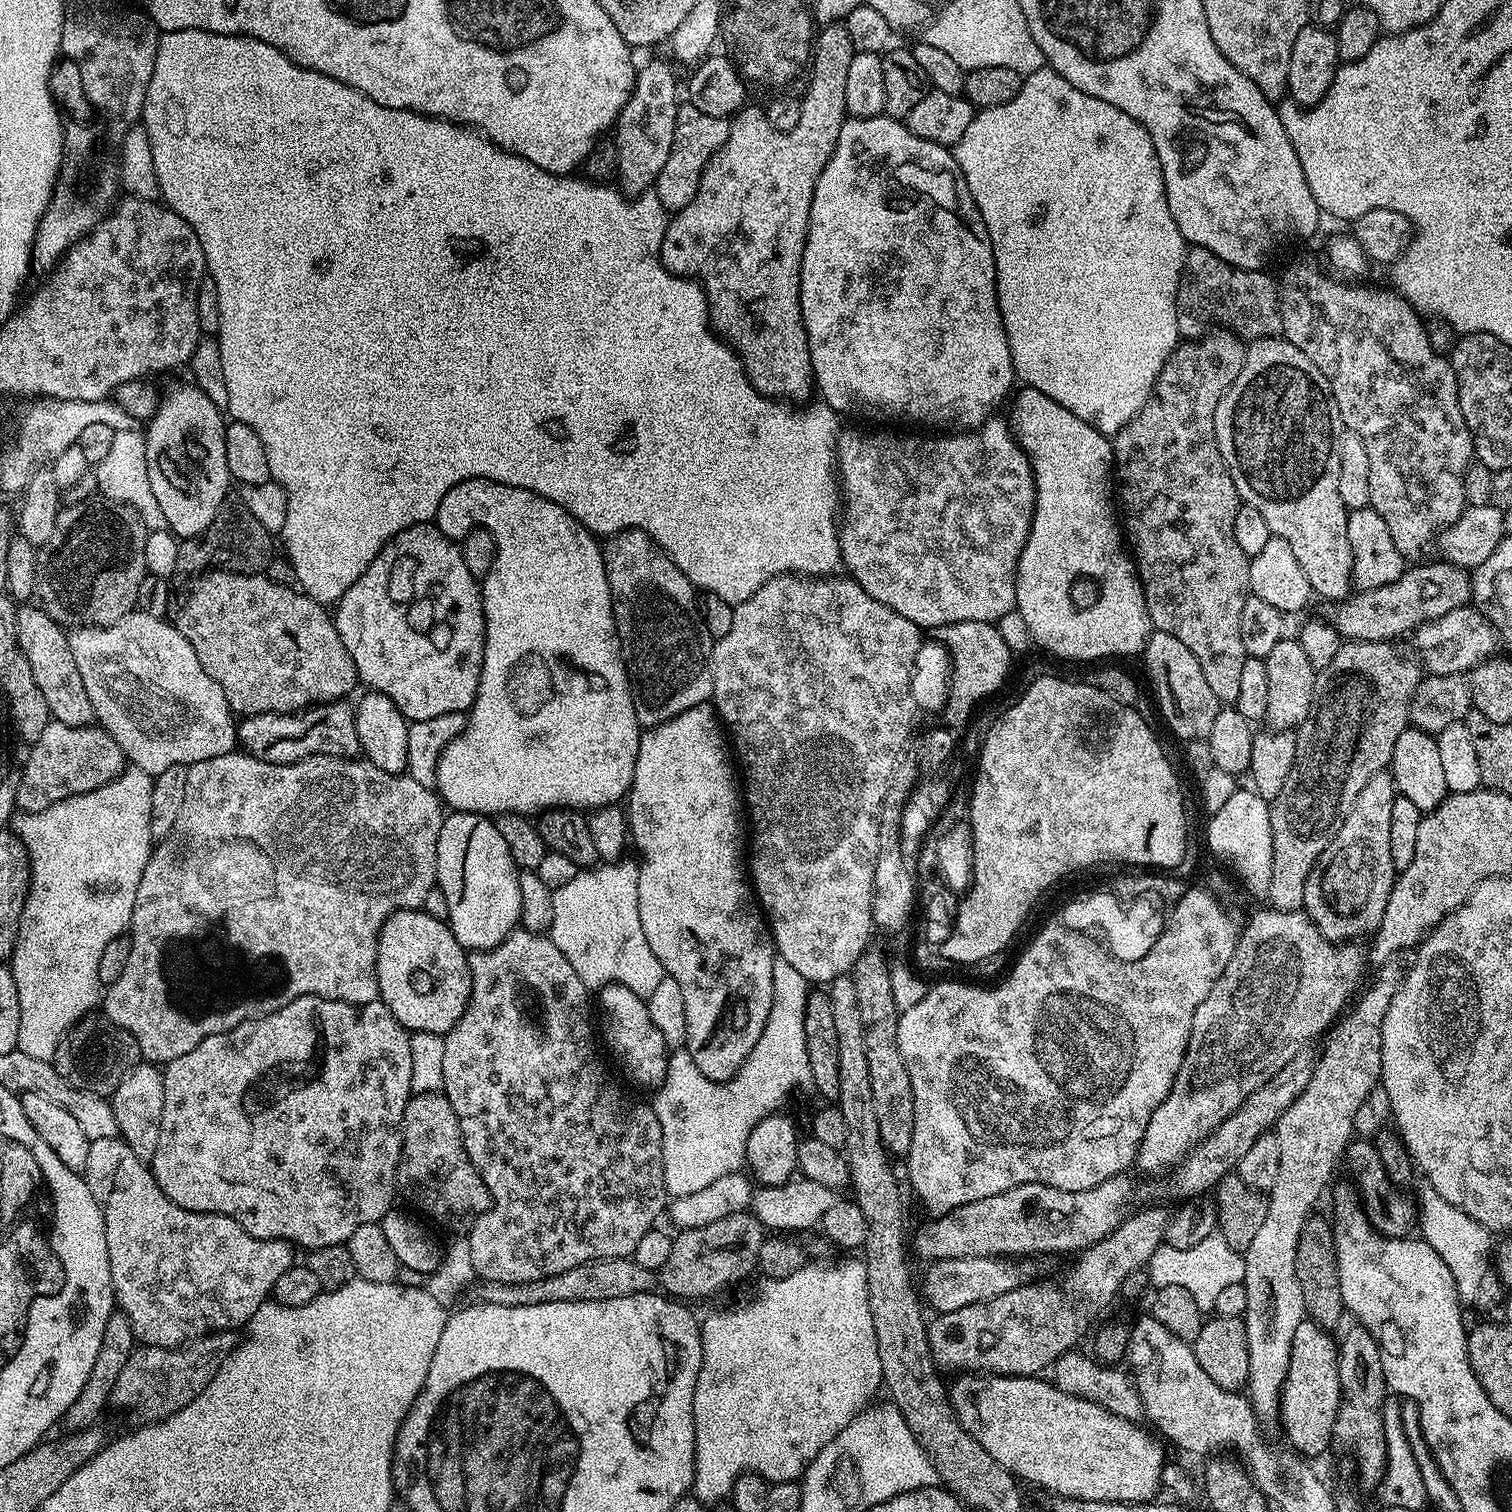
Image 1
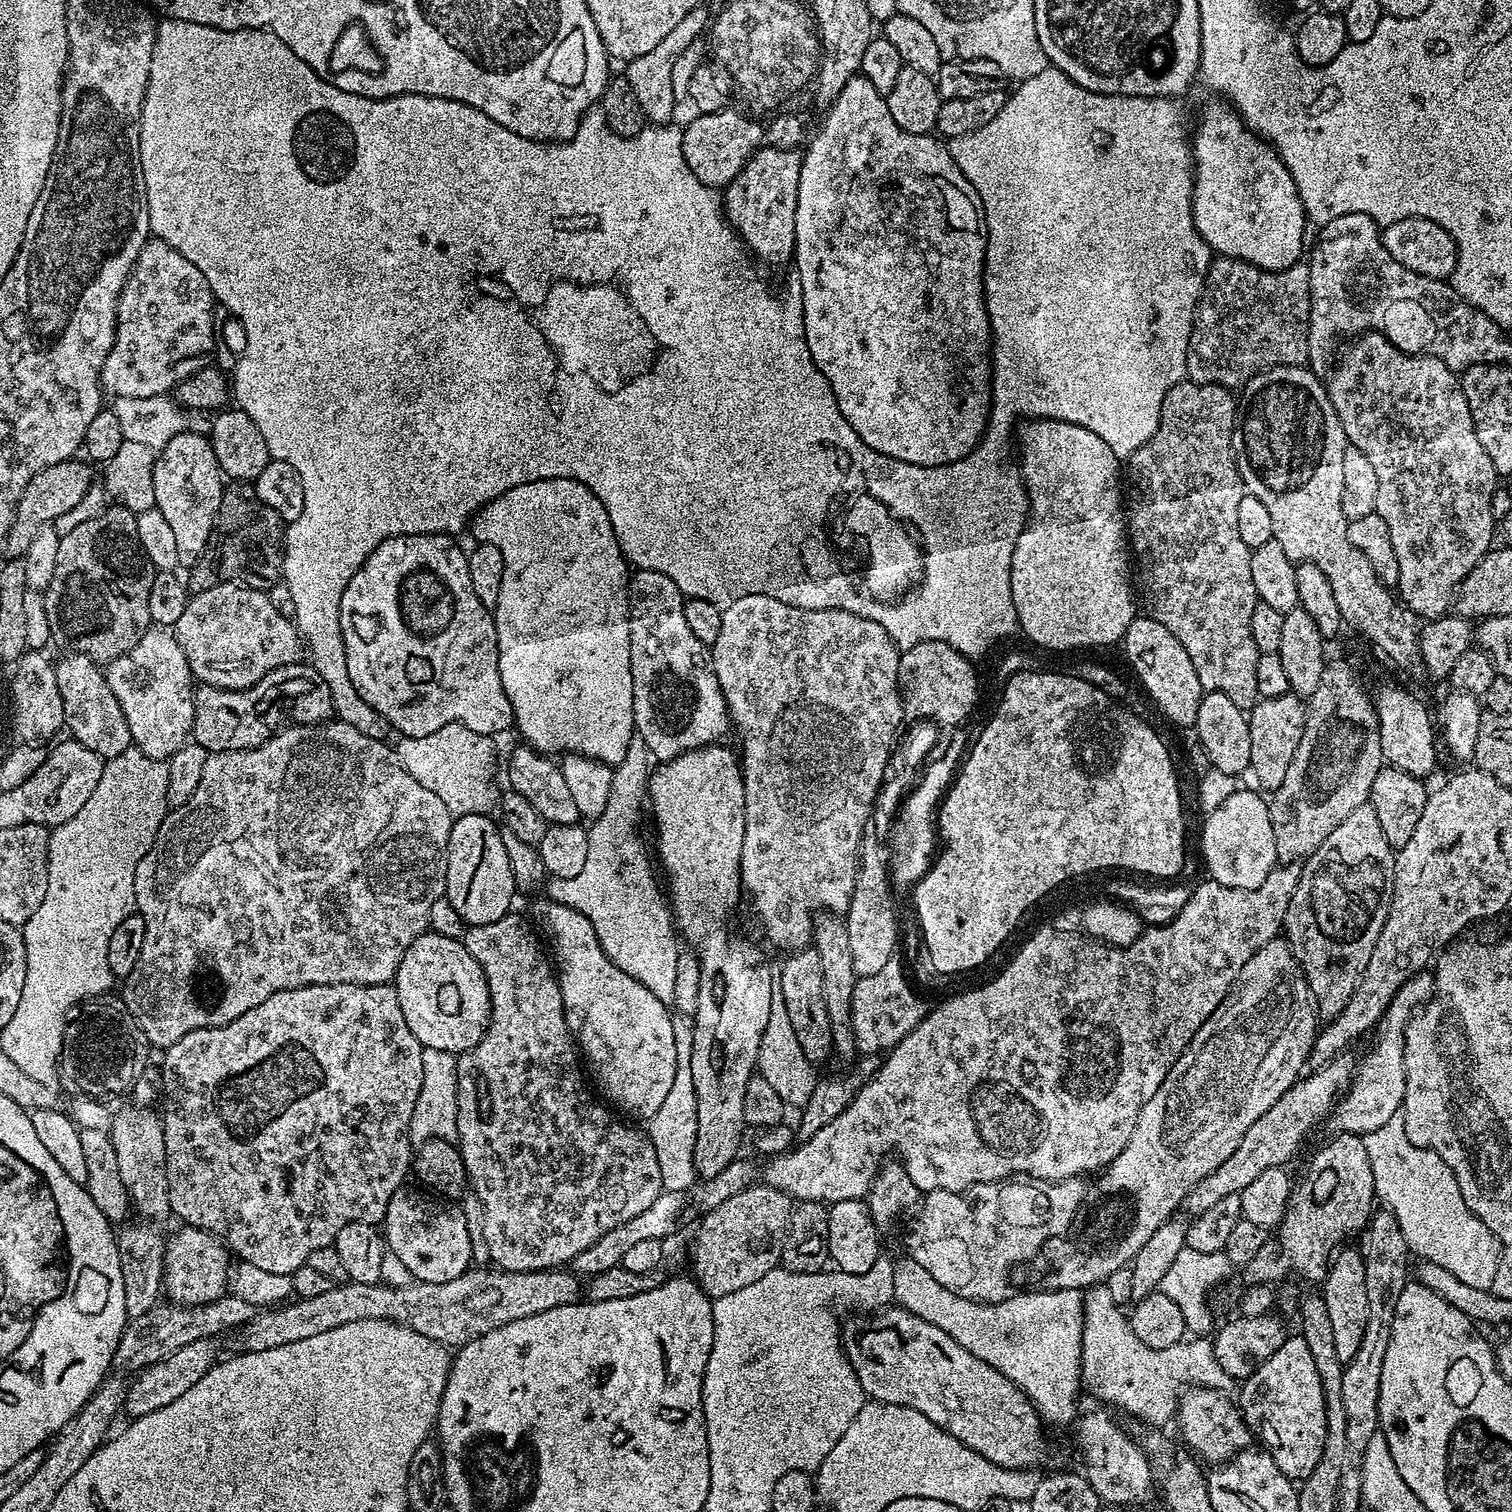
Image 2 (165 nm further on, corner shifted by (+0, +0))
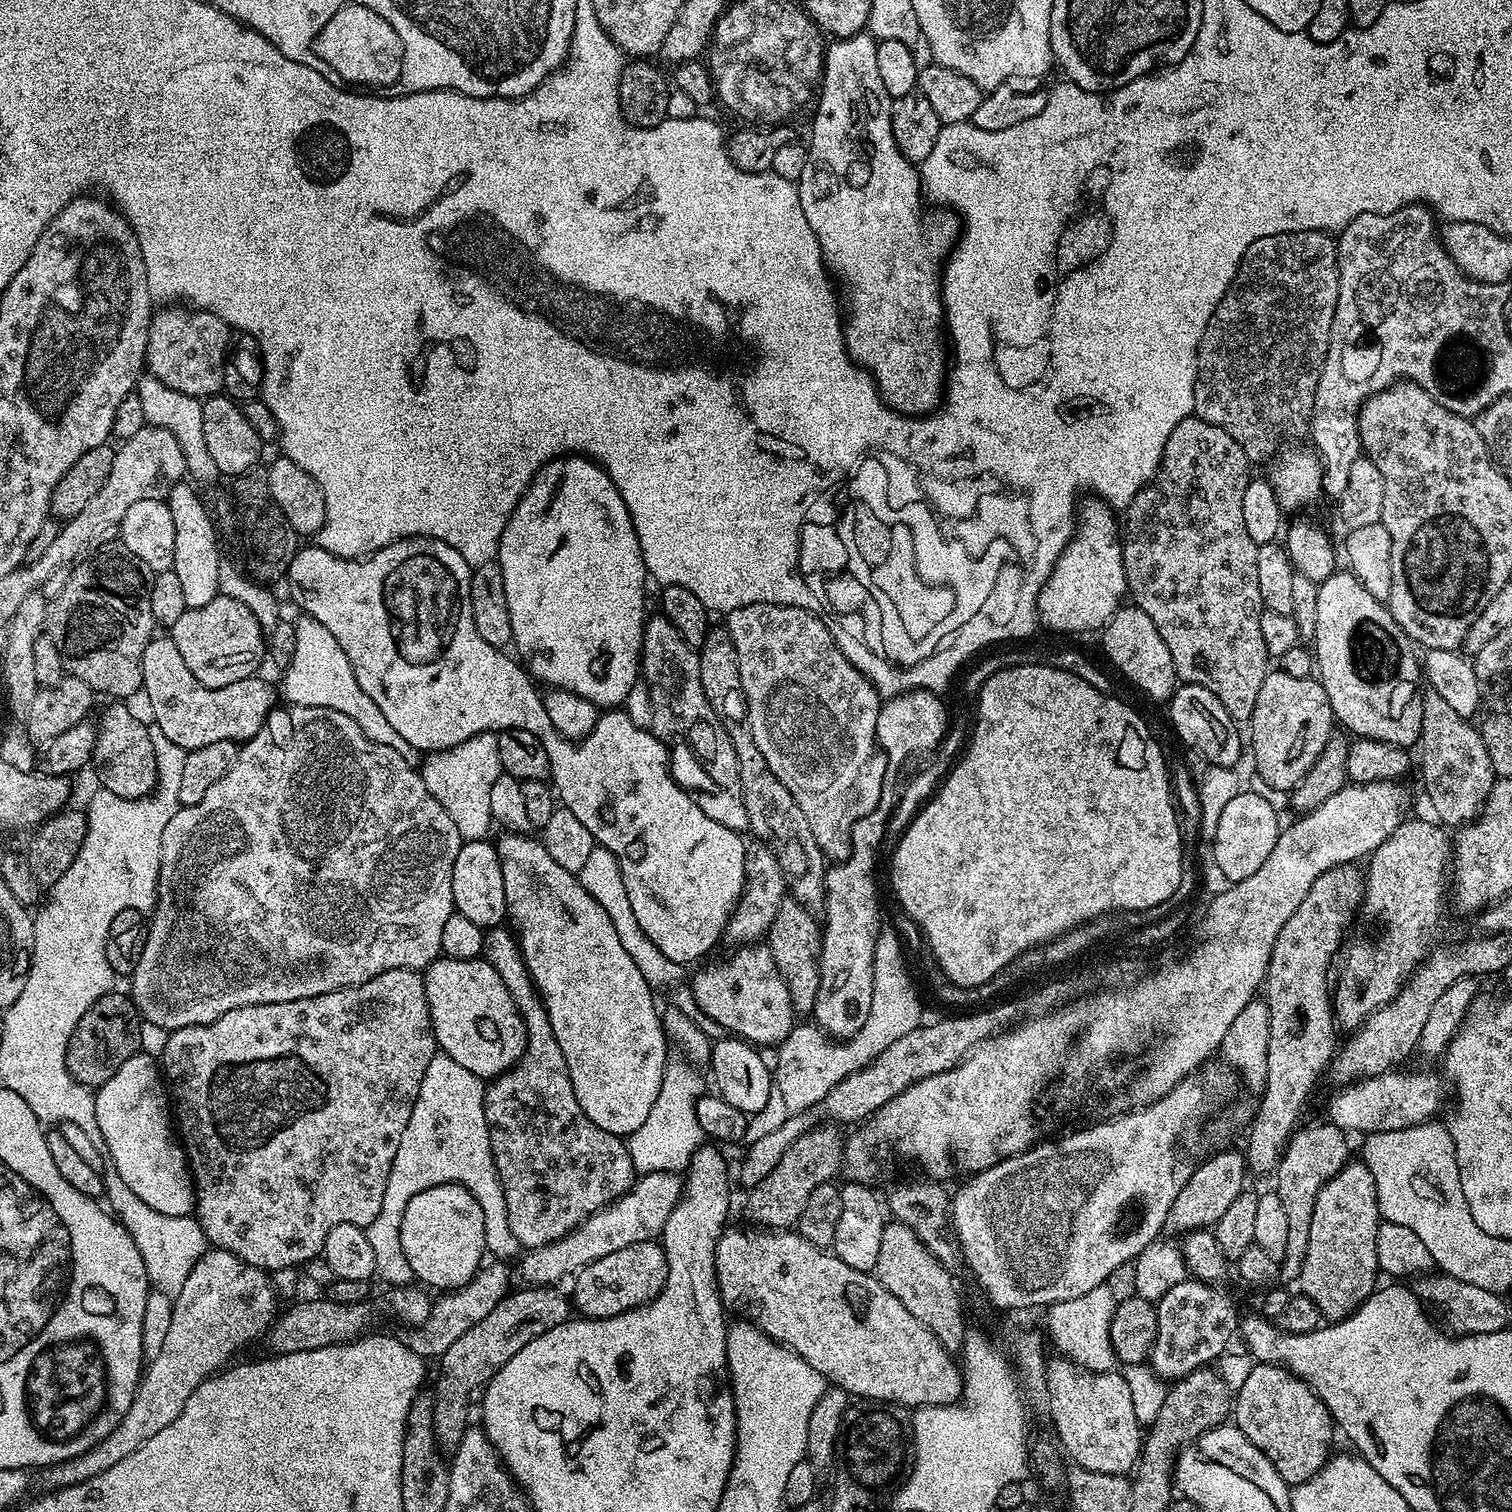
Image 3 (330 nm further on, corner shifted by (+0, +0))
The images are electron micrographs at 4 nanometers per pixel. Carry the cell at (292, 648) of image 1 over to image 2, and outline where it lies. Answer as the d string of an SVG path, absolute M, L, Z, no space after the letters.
M243 583L219 584L210 586L210 590L195 593L189 599L182 618L174 625L174 635L178 646L182 646L182 654L186 654L186 662L190 666L193 677L201 685L209 684L215 688L252 688L259 680L275 668L286 664L297 663L302 656L300 631L287 615L276 609L267 591L259 588L245 588Z

